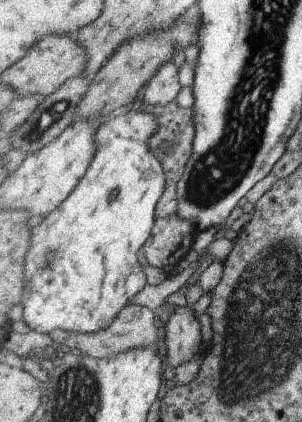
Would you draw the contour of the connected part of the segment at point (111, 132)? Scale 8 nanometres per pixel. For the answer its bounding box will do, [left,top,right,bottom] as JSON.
[21,104,165,335]

